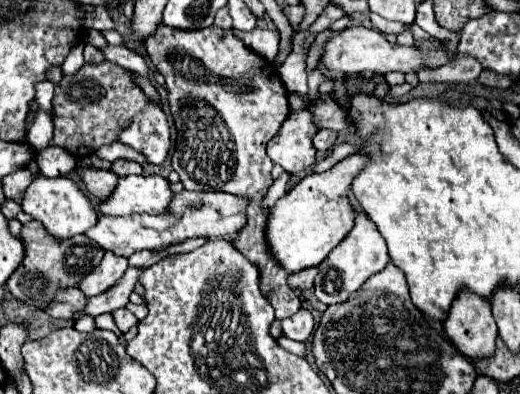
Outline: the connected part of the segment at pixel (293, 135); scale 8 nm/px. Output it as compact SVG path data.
M302 110L292 114L280 128L280 132L268 142L268 156L274 164L282 166L288 174L302 174L304 170L312 168L314 164L314 156L316 156L316 148L312 146L312 136L316 134L316 126L312 122L312 114Z

